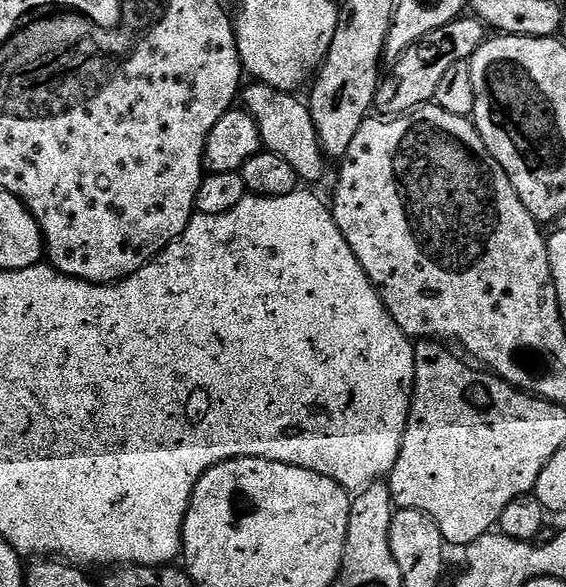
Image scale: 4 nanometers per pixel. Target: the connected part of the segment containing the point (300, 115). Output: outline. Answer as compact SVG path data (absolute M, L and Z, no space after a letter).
M258 83L249 85L242 90L241 103L258 125L262 146L268 152L285 159L302 182L309 184L321 180L325 175L327 157L320 147L310 108L304 102L302 104L295 93L277 91L273 87Z

